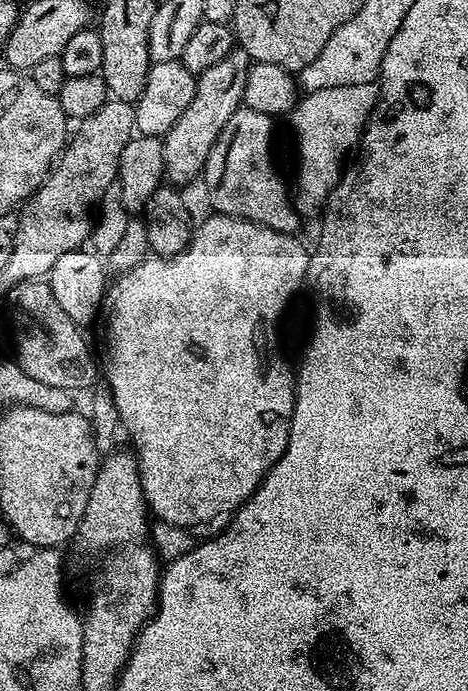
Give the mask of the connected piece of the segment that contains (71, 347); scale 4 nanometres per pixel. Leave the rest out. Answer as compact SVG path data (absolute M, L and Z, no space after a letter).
M27 282L14 285L7 291L3 300L4 312L8 316L12 316L13 320L13 324L8 328L8 340L12 343L13 353L11 352L11 355L14 357L16 365L26 374L30 374L30 378L34 378L34 382L46 382L46 386L65 388L73 394L79 393L79 388L89 387L88 389L91 389L97 383L95 380L96 376L98 380L98 364L97 361L96 364L92 361L92 352L88 349L83 334L80 333L83 332L81 325L75 324L66 314L66 310L62 310L62 306L58 306L47 283Z

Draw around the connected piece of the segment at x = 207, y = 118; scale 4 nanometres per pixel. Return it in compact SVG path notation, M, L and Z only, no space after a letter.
M237 46L232 49L222 62L210 66L210 70L199 73L196 78L196 89L190 106L170 126L170 130L163 136L162 158L164 159L164 174L167 183L172 186L188 184L191 180L201 179L206 158L210 158L210 150L214 142L218 142L218 134L230 122L232 115L240 109L244 103L244 91L246 90L246 74L250 67L250 61L243 48Z

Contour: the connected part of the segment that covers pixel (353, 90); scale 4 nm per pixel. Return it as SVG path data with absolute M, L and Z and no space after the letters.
M375 83L362 86L334 86L330 90L307 93L290 113L296 131L296 148L300 151L300 192L308 200L327 201L341 175L340 163L348 151L360 143L378 88Z

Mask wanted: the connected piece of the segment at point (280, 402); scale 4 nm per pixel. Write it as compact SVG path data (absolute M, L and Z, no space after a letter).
M212 214L209 220L204 220L201 224L199 221L185 252L167 258L146 259L129 272L119 273L113 279L116 281L113 284L111 281L107 289L108 353L104 356L104 364L102 360L102 376L103 379L104 376L108 379L105 380L106 387L112 391L123 431L128 431L128 436L132 439L130 448L140 468L144 501L157 521L192 530L195 529L195 524L208 524L219 516L227 517L252 497L256 487L264 481L264 475L275 466L286 450L292 411L296 405L296 382L293 365L288 365L284 348L280 345L280 319L283 318L292 295L305 283L310 259L309 249L304 249L296 239L295 235L270 230L252 220Z

